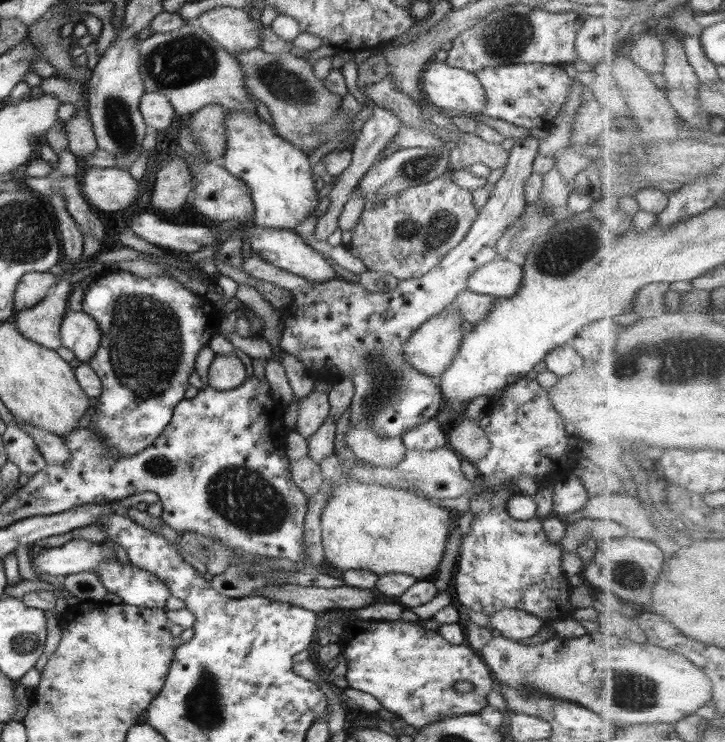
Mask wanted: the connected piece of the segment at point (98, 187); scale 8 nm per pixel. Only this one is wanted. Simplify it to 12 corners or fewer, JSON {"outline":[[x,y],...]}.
{"outline":[[91,166],[81,191],[98,212],[137,202],[140,181],[121,168]]}

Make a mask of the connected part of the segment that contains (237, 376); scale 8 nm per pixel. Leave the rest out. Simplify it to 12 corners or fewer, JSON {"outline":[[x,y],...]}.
{"outline":[[234,353],[215,355],[209,388],[234,390],[248,378]]}

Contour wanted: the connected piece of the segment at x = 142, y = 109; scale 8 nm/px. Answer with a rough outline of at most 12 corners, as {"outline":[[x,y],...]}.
{"outline":[[145,91],[139,112],[164,130],[177,114],[165,94]]}

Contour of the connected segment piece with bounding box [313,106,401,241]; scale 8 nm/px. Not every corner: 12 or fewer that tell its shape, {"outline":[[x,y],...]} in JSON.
{"outline":[[374,106],[355,135],[350,166],[315,224],[326,241],[360,179],[399,131],[398,115]]}

